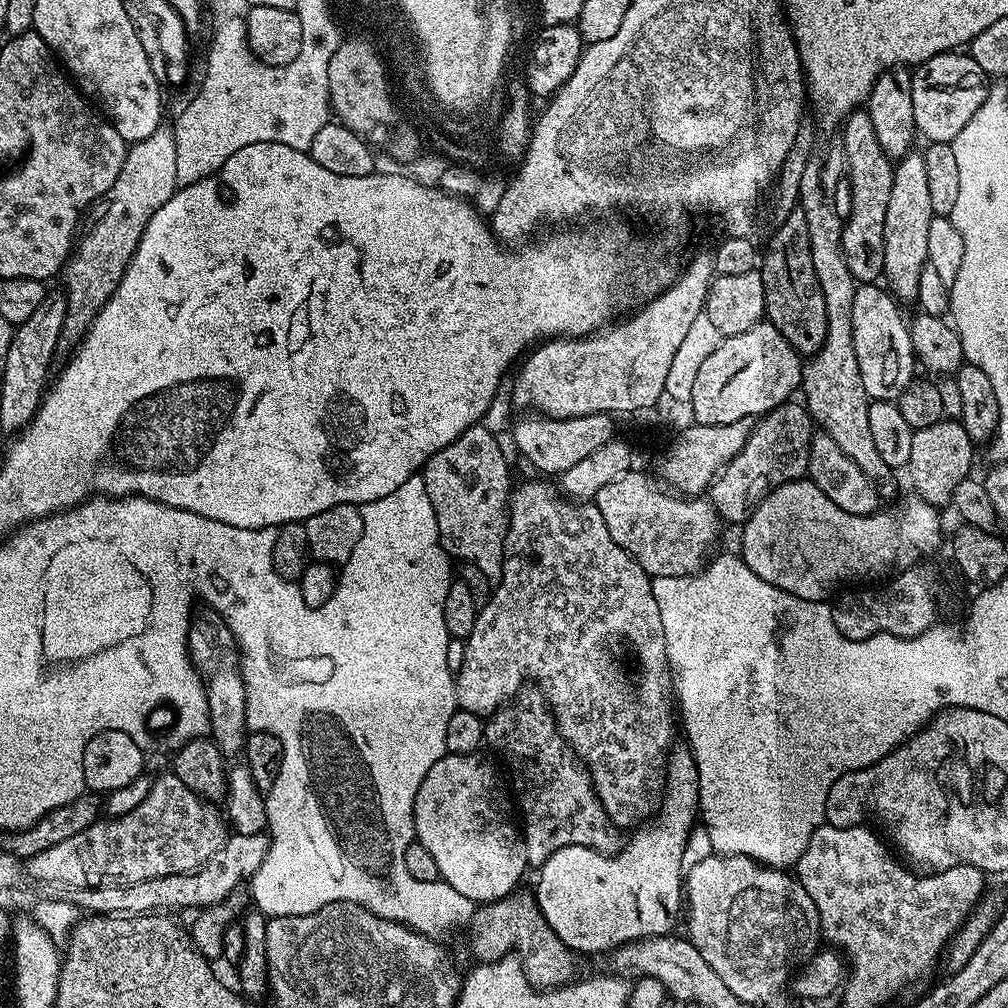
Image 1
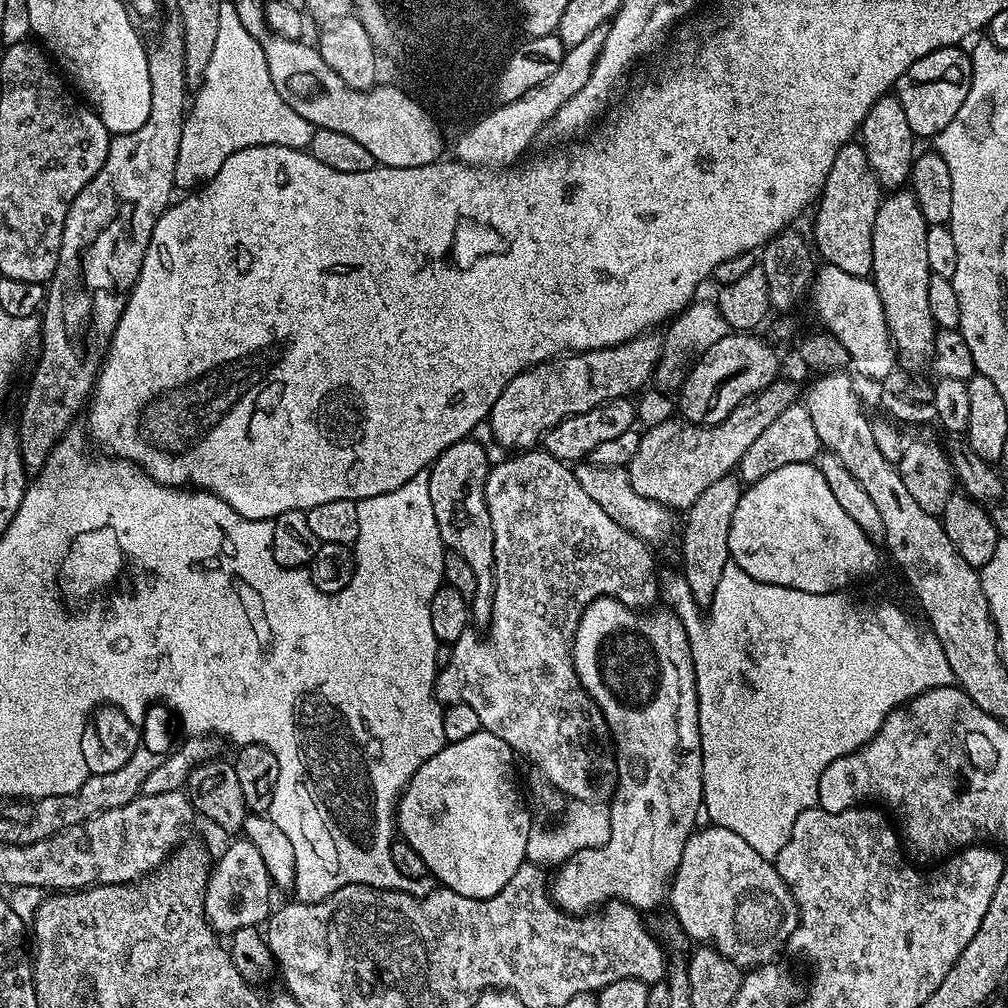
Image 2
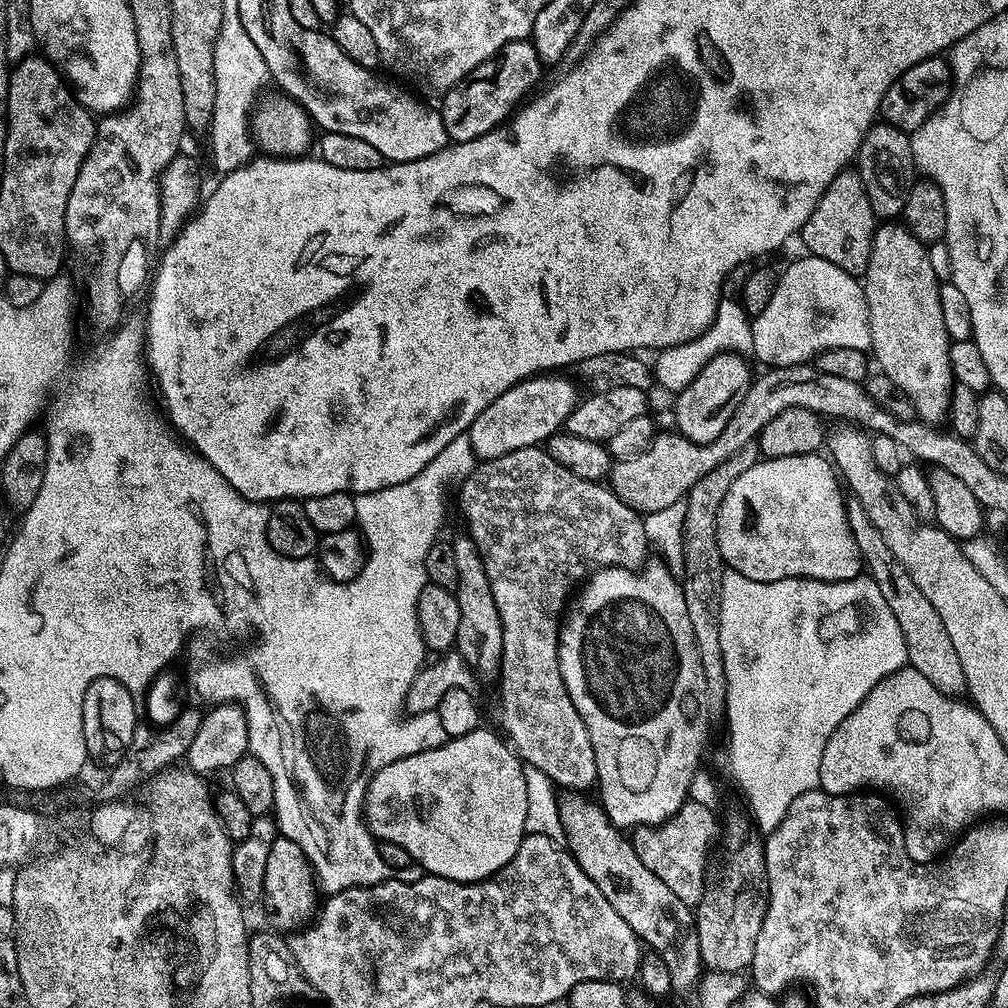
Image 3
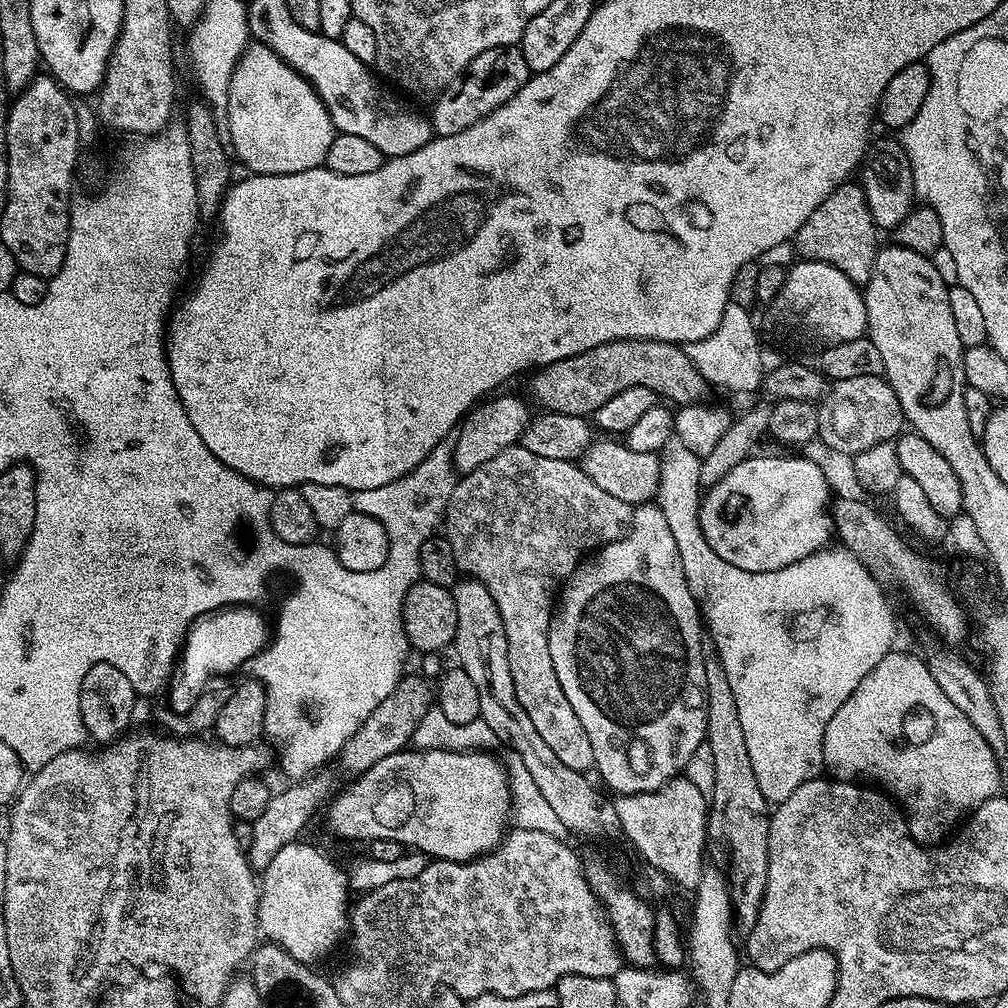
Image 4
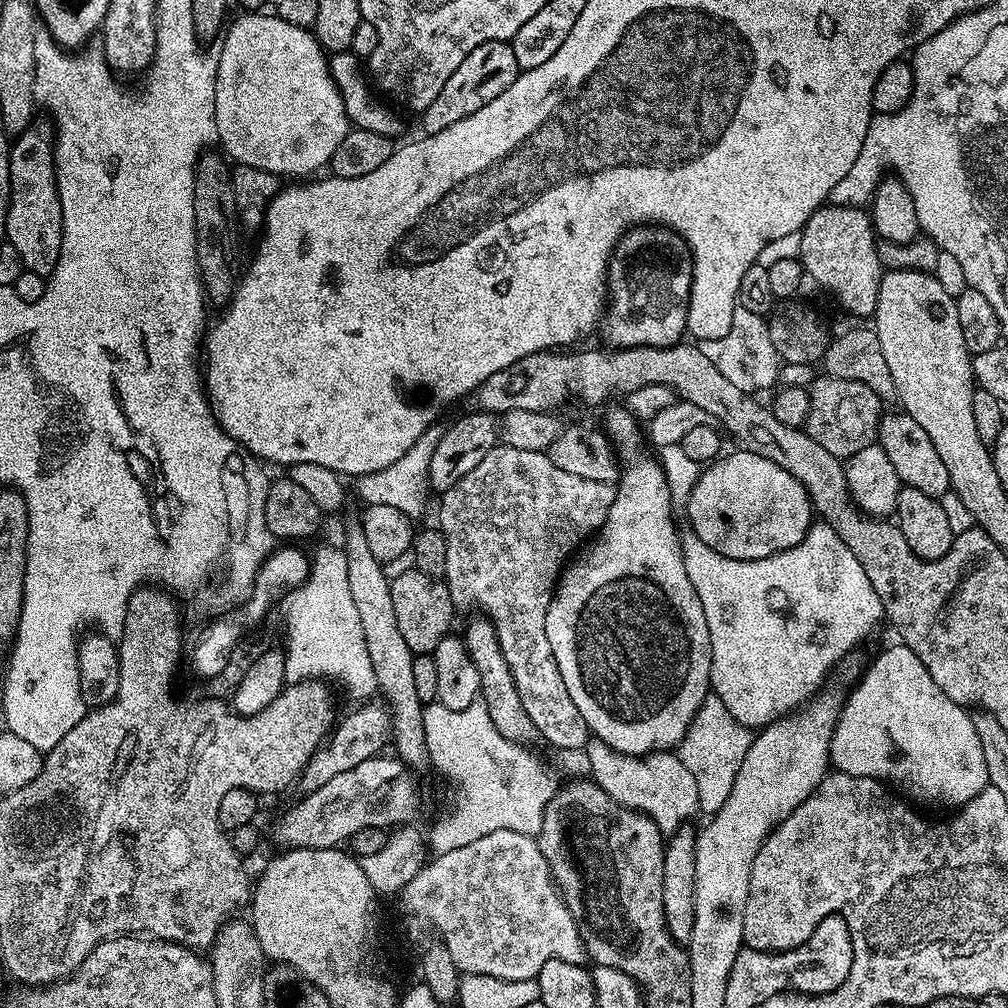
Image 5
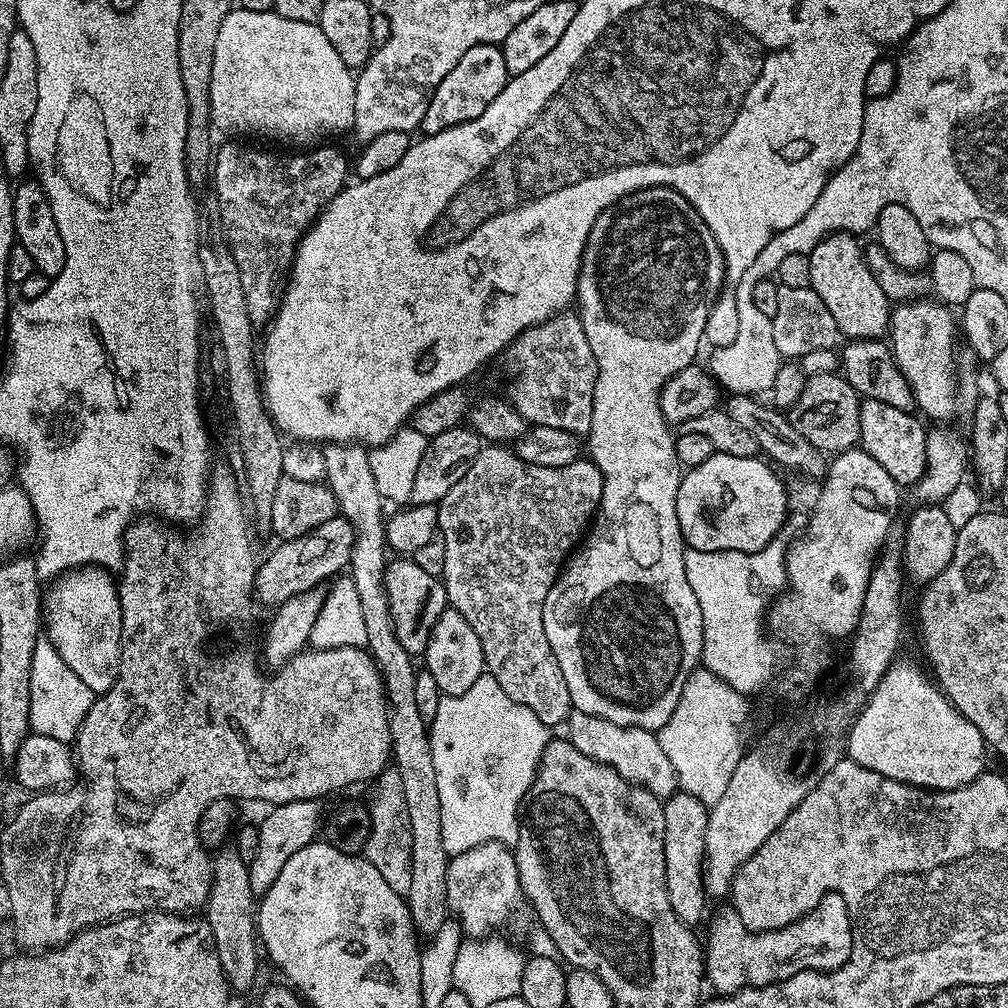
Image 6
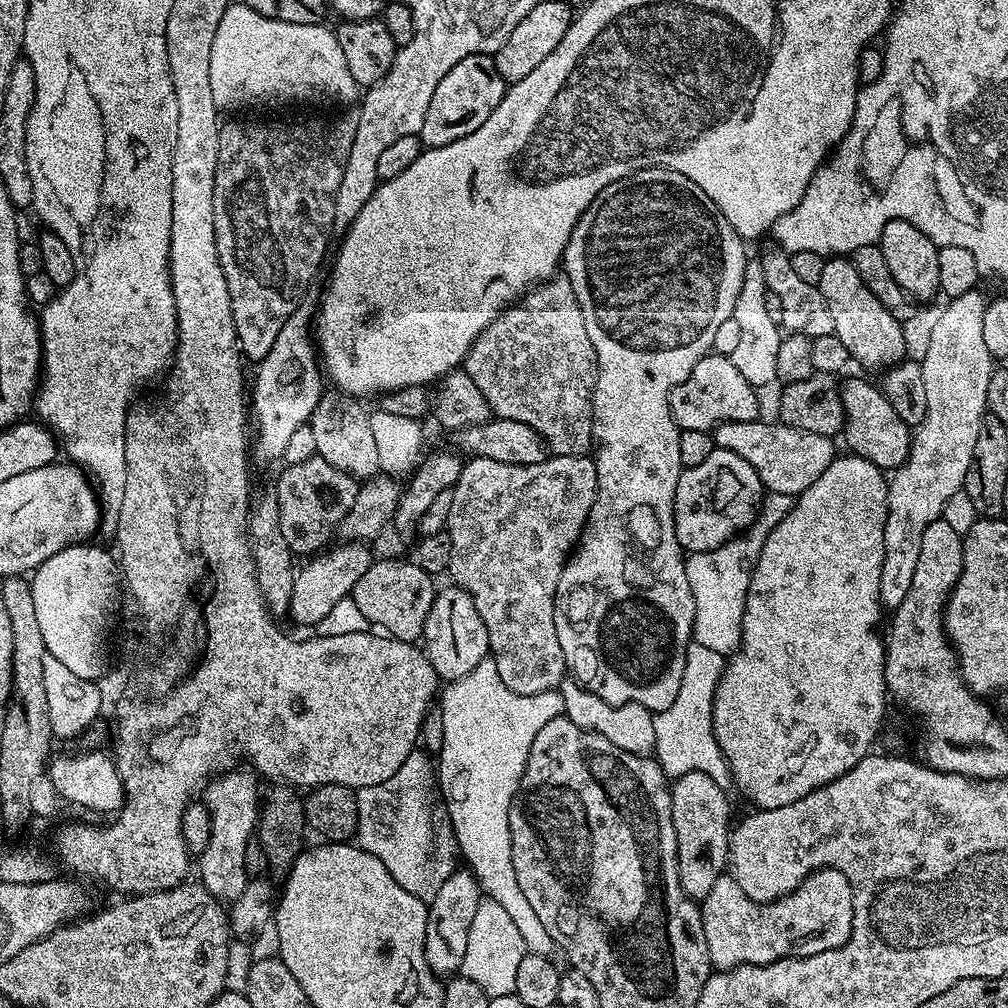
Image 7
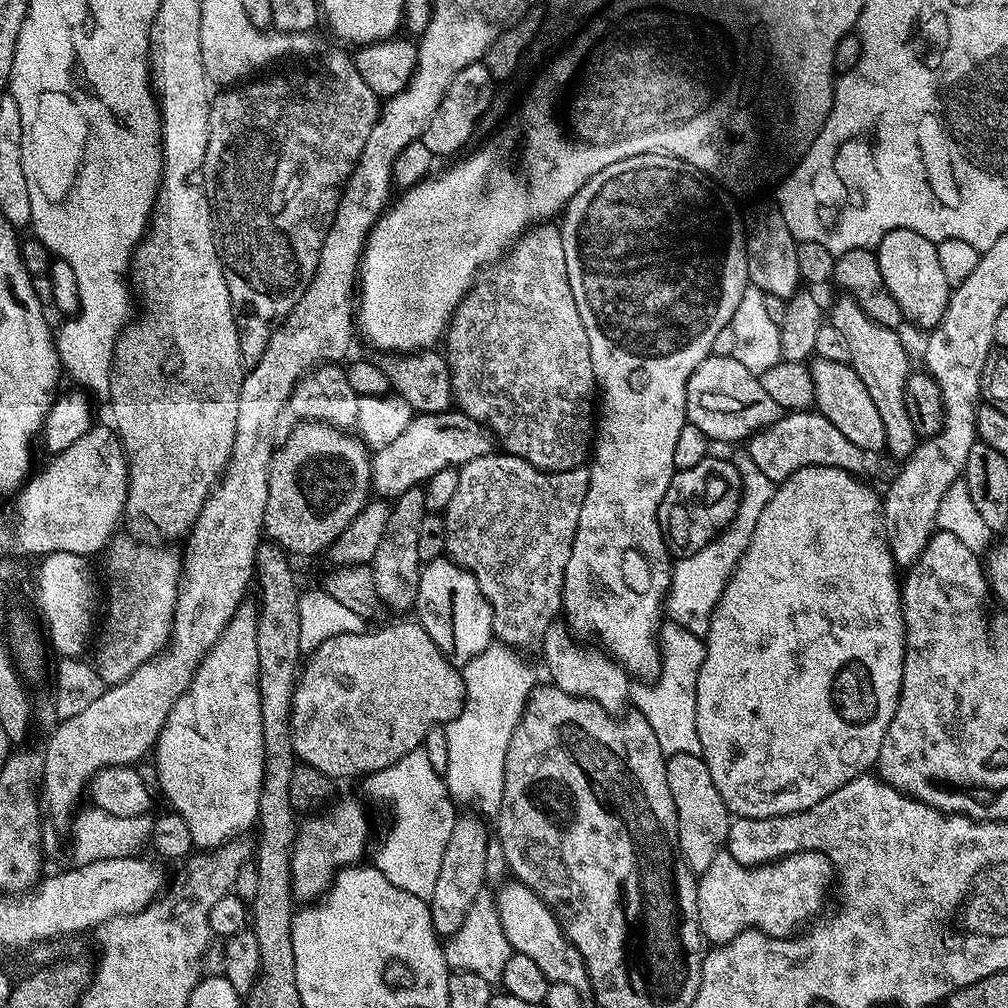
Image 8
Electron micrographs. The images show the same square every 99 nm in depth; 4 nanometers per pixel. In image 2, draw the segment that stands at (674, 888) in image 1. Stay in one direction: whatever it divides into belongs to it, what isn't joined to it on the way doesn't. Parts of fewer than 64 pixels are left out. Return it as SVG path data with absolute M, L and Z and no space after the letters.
M599 596L595 602L582 614L580 625L572 643L572 661L574 670L582 682L582 686L590 694L592 701L598 706L598 710L604 715L608 723L608 735L612 742L616 758L616 790L612 793L610 807L610 842L606 842L603 848L594 848L587 852L575 852L569 860L563 861L560 868L550 880L550 895L552 903L562 912L569 914L588 914L609 902L628 904L637 910L644 908L656 908L660 903L665 903L670 892L672 873L676 871L678 862L684 859L684 847L692 837L697 827L696 815L701 815L703 805L703 770L702 770L702 746L699 740L699 700L695 686L695 668L691 658L691 648L688 645L687 632L679 617L672 610L666 612L652 612L656 610L640 611L627 608L623 600L617 600L615 596Z

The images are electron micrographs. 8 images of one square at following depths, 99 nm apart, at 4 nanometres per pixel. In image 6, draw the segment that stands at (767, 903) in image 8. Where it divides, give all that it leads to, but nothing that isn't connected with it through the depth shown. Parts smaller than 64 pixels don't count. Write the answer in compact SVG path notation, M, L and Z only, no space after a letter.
M827 892L821 900L800 920L793 920L784 928L775 928L769 932L752 932L742 922L735 908L725 906L712 920L712 929L706 936L706 955L704 971L707 983L713 993L733 996L743 988L761 988L767 984L776 984L779 980L790 978L799 972L832 972L841 968L852 953L852 919L846 902L840 892Z

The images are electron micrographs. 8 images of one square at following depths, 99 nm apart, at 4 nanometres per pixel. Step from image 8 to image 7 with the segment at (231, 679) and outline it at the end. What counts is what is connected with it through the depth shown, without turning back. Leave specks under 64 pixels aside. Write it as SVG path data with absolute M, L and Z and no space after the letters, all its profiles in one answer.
M228 772L208 788L206 807L212 820L212 829L208 845L199 853L198 880L217 902L236 900L238 894L246 890L250 879L250 873L245 868L244 855L249 840L253 839L258 828L258 796L256 800L257 777L249 772Z

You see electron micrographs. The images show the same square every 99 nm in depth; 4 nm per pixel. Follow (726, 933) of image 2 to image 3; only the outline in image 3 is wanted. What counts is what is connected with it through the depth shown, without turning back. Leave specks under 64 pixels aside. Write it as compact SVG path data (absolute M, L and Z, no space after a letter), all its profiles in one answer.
M687 799L663 824L635 829L630 836L638 858L642 858L646 867L658 874L658 878L674 890L675 896L689 906L695 906L704 899L706 877L710 872L708 847L716 836L716 815L713 809L698 806L698 802Z

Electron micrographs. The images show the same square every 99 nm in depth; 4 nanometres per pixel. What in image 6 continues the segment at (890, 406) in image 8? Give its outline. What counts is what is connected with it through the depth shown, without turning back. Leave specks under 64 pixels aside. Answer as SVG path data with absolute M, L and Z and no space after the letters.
M833 232L814 250L810 258L810 282L812 288L826 302L826 310L838 322L841 337L848 340L878 340L889 331L893 305L882 294L882 286L870 274L870 266L864 257L864 248L855 235Z

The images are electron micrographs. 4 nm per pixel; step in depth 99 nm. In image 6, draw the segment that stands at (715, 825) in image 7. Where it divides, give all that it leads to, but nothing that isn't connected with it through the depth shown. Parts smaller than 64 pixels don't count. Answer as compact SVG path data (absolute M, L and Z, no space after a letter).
M677 790L664 800L666 814L666 890L670 894L670 904L682 923L696 926L704 916L704 907L710 903L710 897L704 888L704 855L706 854L706 832L708 830L709 805L703 804L694 794Z

